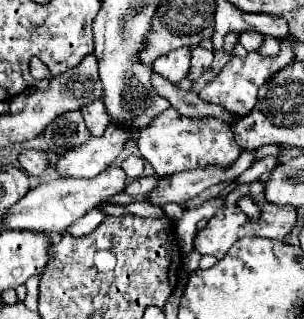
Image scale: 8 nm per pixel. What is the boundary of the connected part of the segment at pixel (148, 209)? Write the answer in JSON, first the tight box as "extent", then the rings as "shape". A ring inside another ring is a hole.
{"extent":[101,200,167,218],"shape":[[[149,200],[145,202],[133,202],[127,206],[101,206],[105,214],[135,214],[135,216],[145,216],[145,218],[167,218],[161,206],[151,204]]]}

